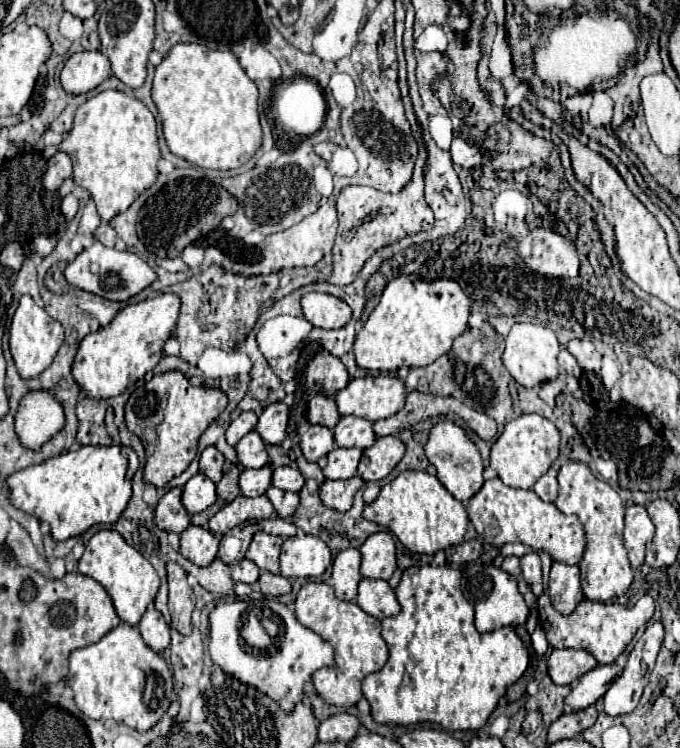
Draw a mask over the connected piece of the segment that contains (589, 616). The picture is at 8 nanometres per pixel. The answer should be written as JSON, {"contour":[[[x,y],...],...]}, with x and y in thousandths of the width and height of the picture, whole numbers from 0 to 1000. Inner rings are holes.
{"contour":[[[800,790],[800,795],[791,801],[791,828],[794,828],[794,838],[803,844],[806,860],[812,865],[859,868],[874,876],[879,889],[897,889],[909,881],[909,876],[929,857],[935,841],[956,830],[959,811],[962,811],[962,801],[956,795],[947,795],[944,801],[938,801],[938,806],[932,811],[918,811],[909,806],[888,809],[888,806],[871,806],[871,803],[859,801],[841,822],[829,825],[824,820],[815,820],[815,811],[806,801],[806,790]]]}

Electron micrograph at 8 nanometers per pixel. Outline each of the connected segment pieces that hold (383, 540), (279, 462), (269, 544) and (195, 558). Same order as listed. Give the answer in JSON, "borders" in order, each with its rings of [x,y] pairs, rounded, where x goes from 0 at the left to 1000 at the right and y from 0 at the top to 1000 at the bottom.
{"borders":[[[[571,710],[550,713],[529,731],[532,739],[532,771],[571,777],[582,761],[582,729]]],[[[391,595],[391,603],[397,608],[397,619],[403,624],[415,624],[421,619],[421,603],[415,598],[403,598],[403,595]]],[[[379,710],[368,726],[368,734],[362,739],[362,747],[374,750],[382,763],[394,763],[394,766],[409,766],[409,745],[412,745],[412,734],[415,734],[415,721],[385,713]]],[[[279,702],[265,715],[265,739],[291,758],[306,758],[321,737],[321,721],[303,705]]]]}

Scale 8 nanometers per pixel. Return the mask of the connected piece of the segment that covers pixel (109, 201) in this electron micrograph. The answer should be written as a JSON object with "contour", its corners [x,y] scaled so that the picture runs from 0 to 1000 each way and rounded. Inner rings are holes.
{"contour":[[[150,122],[115,143],[100,183],[94,183],[91,191],[79,197],[68,197],[65,210],[76,210],[76,205],[85,202],[100,205],[109,223],[109,245],[132,258],[149,294],[159,298],[165,290],[182,285],[203,266],[203,261],[229,242],[229,218],[235,213],[235,199],[226,154],[209,135],[197,132],[194,127],[176,122]]]}

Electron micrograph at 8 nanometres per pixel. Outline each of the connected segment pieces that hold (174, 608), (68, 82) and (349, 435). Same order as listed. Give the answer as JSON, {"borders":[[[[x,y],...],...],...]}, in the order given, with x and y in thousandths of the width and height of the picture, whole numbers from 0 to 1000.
{"borders":[[[[244,753],[244,766],[247,766],[247,814],[253,822],[253,838],[271,849],[282,846],[282,833],[279,833],[279,820],[285,817],[285,803],[282,803],[282,787],[274,779],[274,763],[256,753]]],[[[118,68],[94,84],[88,111],[97,124],[121,127],[144,116],[162,98],[162,84],[147,68]]],[[[518,555],[503,557],[488,576],[491,576],[494,598],[506,598],[506,600],[515,600],[515,598],[538,600],[553,590],[547,566],[541,560],[526,560]]]]}

